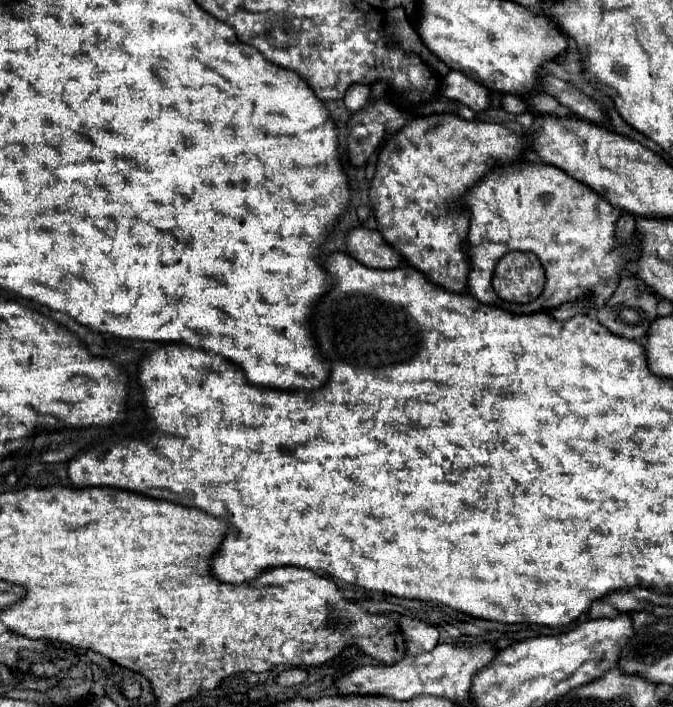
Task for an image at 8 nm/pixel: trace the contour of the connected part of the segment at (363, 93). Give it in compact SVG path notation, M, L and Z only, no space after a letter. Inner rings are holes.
M354 84L354 86L348 88L348 92L346 92L346 96L344 96L344 104L346 104L346 108L348 108L352 114L356 114L356 112L360 112L360 109L364 107L369 98L370 88L368 88L368 86Z

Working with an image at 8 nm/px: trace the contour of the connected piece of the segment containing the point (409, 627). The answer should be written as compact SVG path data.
M402 616L400 628L402 628L402 634L404 634L404 640L406 640L410 654L428 652L438 644L438 630L424 620Z

